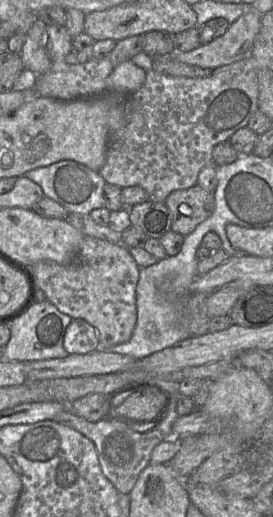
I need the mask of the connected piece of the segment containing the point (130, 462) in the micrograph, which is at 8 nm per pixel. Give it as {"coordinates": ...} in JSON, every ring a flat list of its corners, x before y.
{"coordinates":[[69,408,56,415,53,421,80,432,94,443,103,474,123,495,130,493,140,473,150,464,153,449,166,439,158,428,143,433,133,431,129,425,120,422,104,419,89,422,74,415]]}

